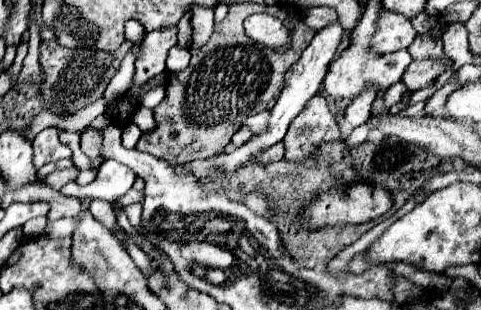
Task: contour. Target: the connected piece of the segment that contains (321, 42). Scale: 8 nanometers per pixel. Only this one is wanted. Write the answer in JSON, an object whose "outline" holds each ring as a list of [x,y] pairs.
{"outline":[[[338,20],[330,22],[328,26],[324,26],[322,30],[316,32],[316,36],[312,38],[310,46],[302,52],[300,60],[286,72],[286,86],[284,86],[280,98],[276,100],[276,104],[274,104],[274,108],[272,108],[272,116],[270,116],[270,122],[268,122],[268,130],[266,130],[264,134],[260,134],[260,136],[250,138],[250,140],[248,140],[246,144],[242,144],[240,148],[236,148],[236,150],[232,150],[232,152],[228,152],[228,154],[220,154],[220,156],[216,158],[216,166],[218,166],[220,170],[224,170],[224,172],[234,172],[234,170],[238,170],[242,164],[252,162],[252,158],[254,158],[256,154],[260,154],[264,148],[270,148],[272,144],[276,144],[276,142],[282,140],[282,136],[286,134],[286,128],[290,126],[290,122],[302,112],[302,108],[310,102],[310,98],[318,94],[320,84],[322,84],[322,78],[326,76],[326,68],[330,66],[330,60],[334,60],[334,54],[336,54],[338,46],[340,46],[342,38],[344,38],[344,30],[342,30],[342,24],[340,24]]]}

